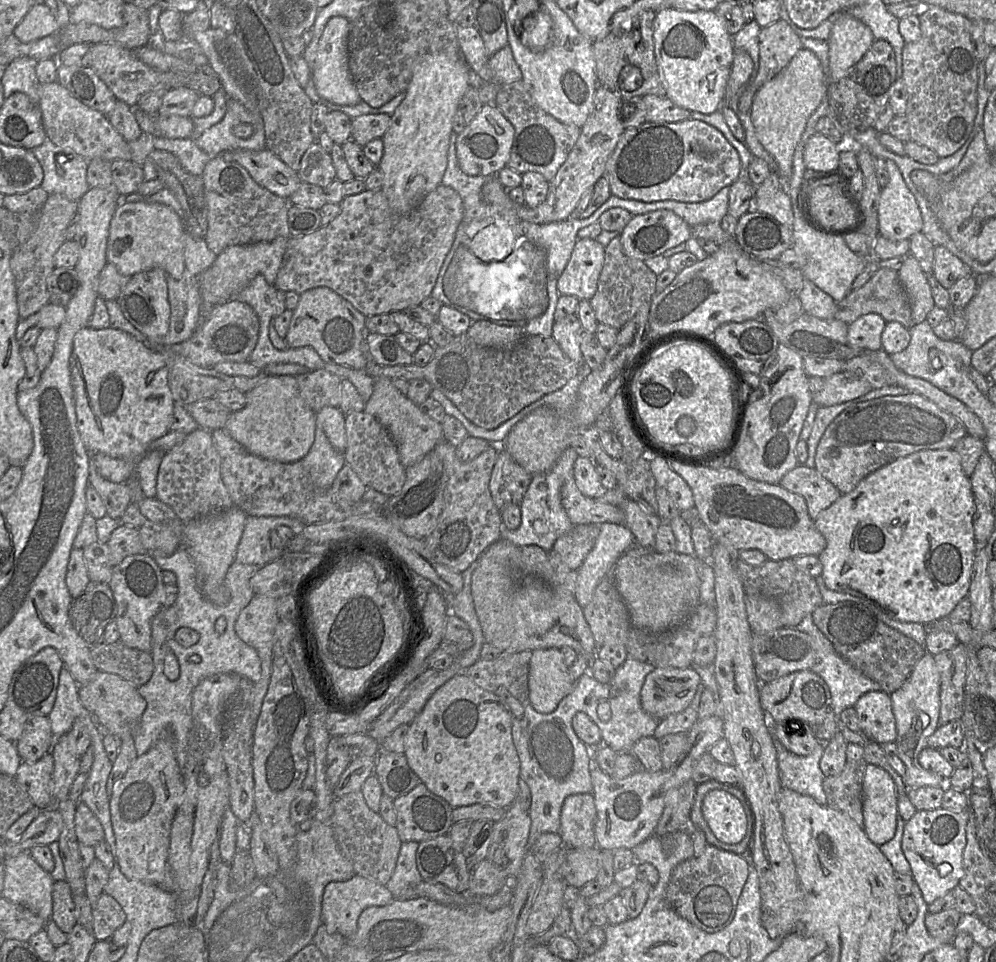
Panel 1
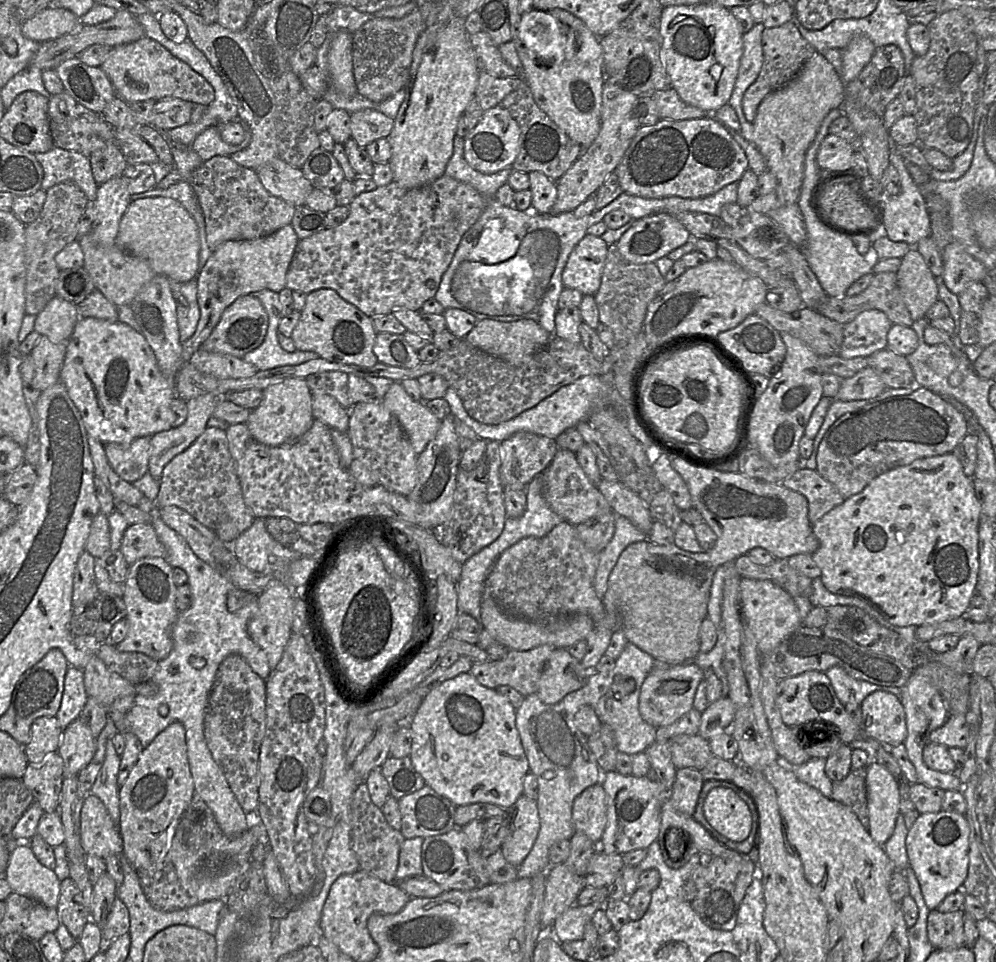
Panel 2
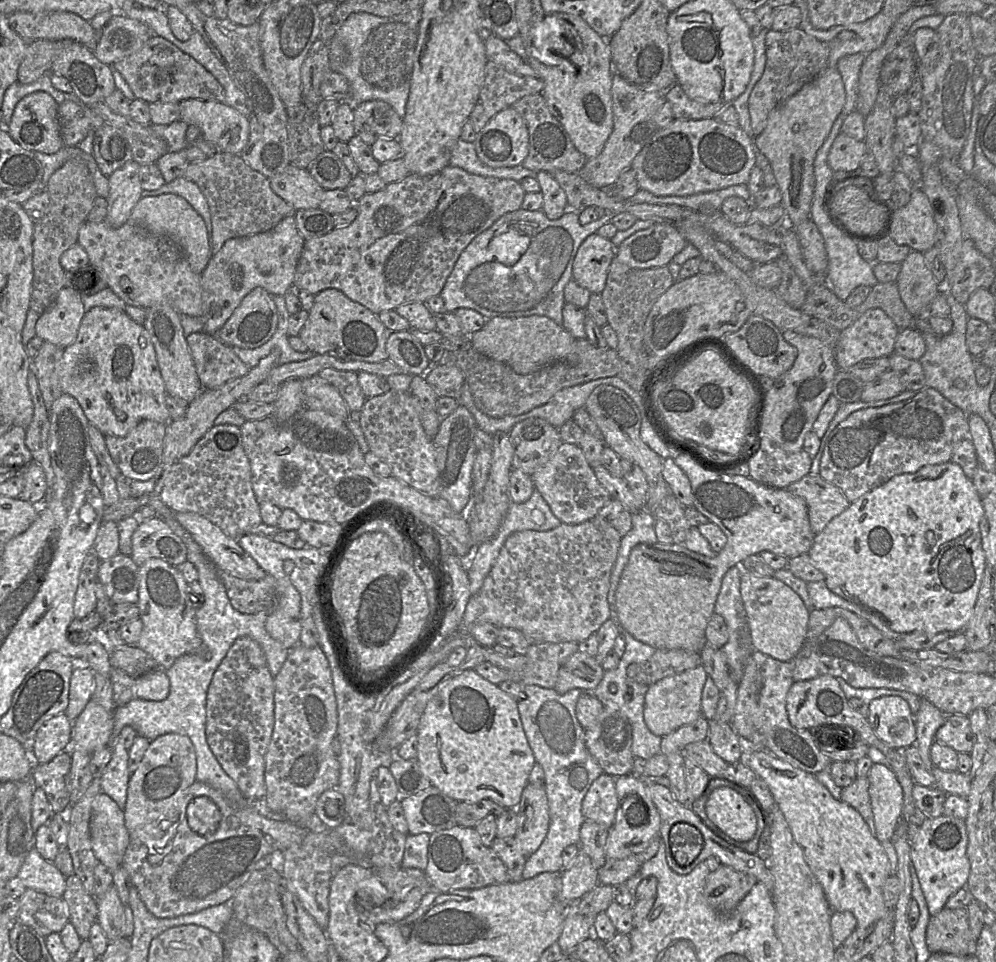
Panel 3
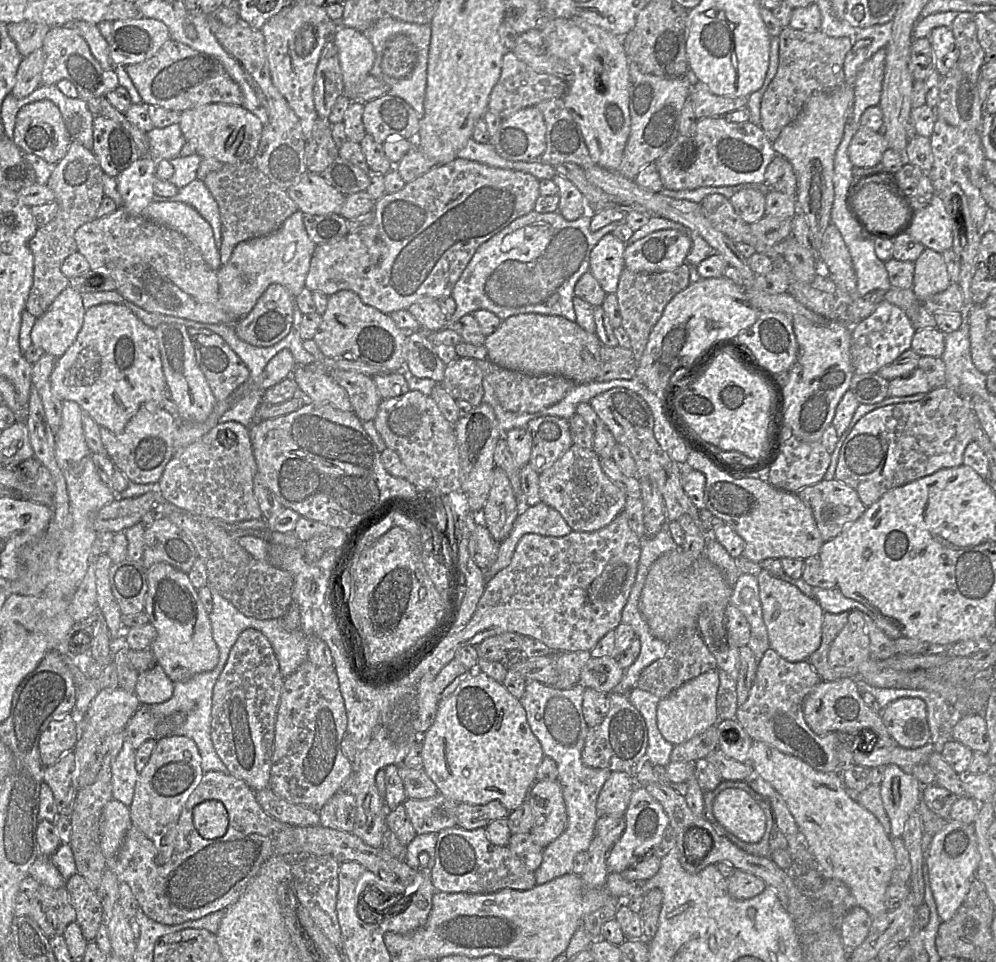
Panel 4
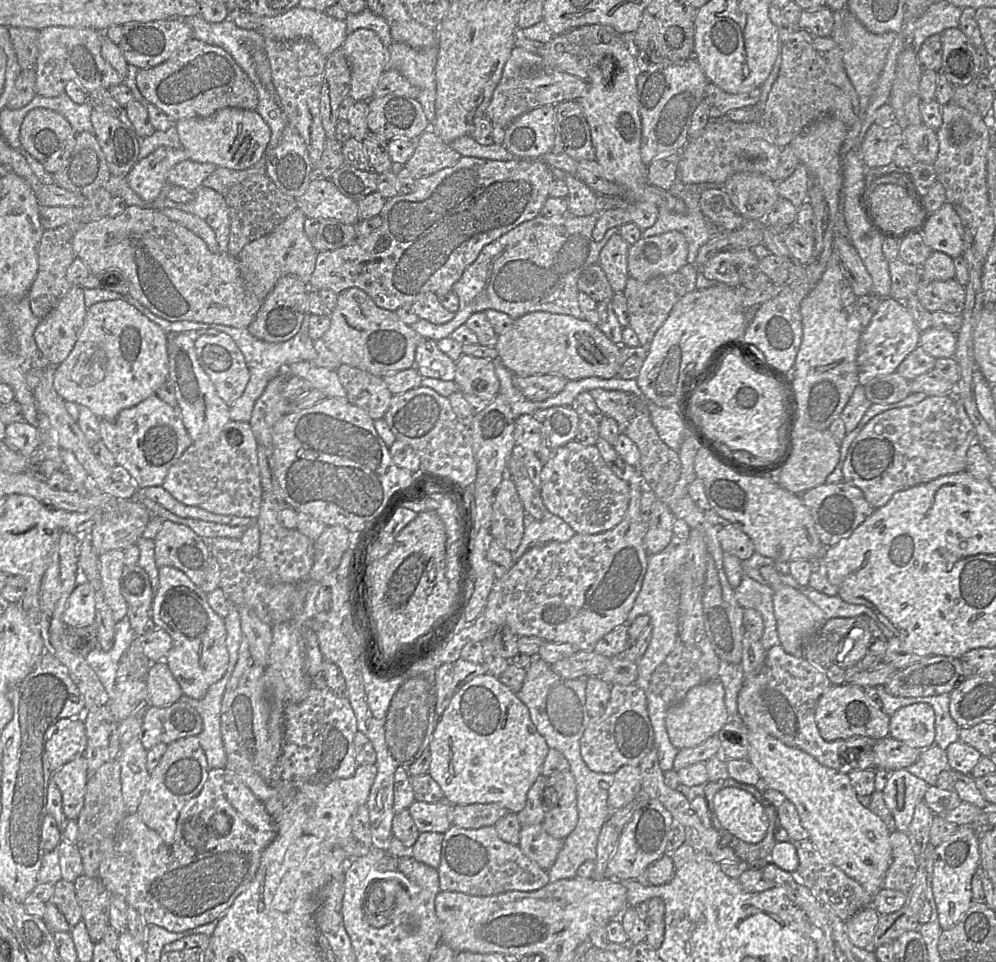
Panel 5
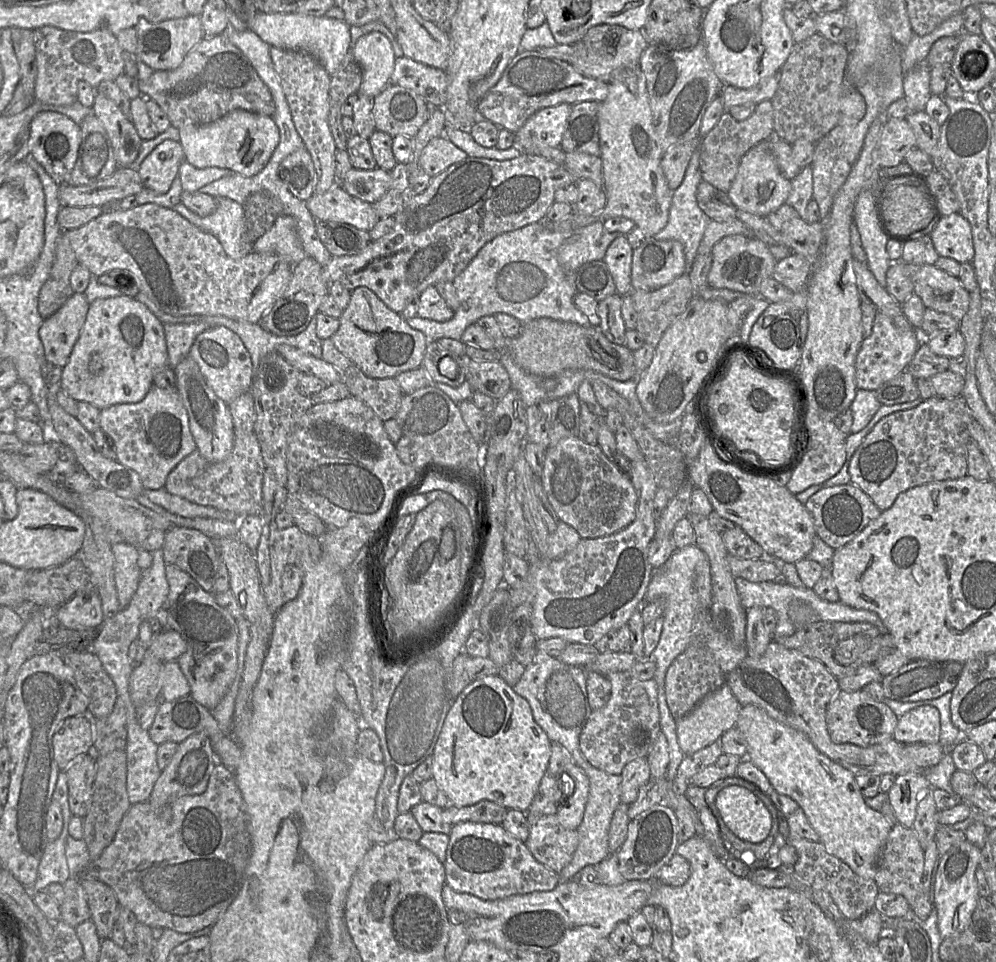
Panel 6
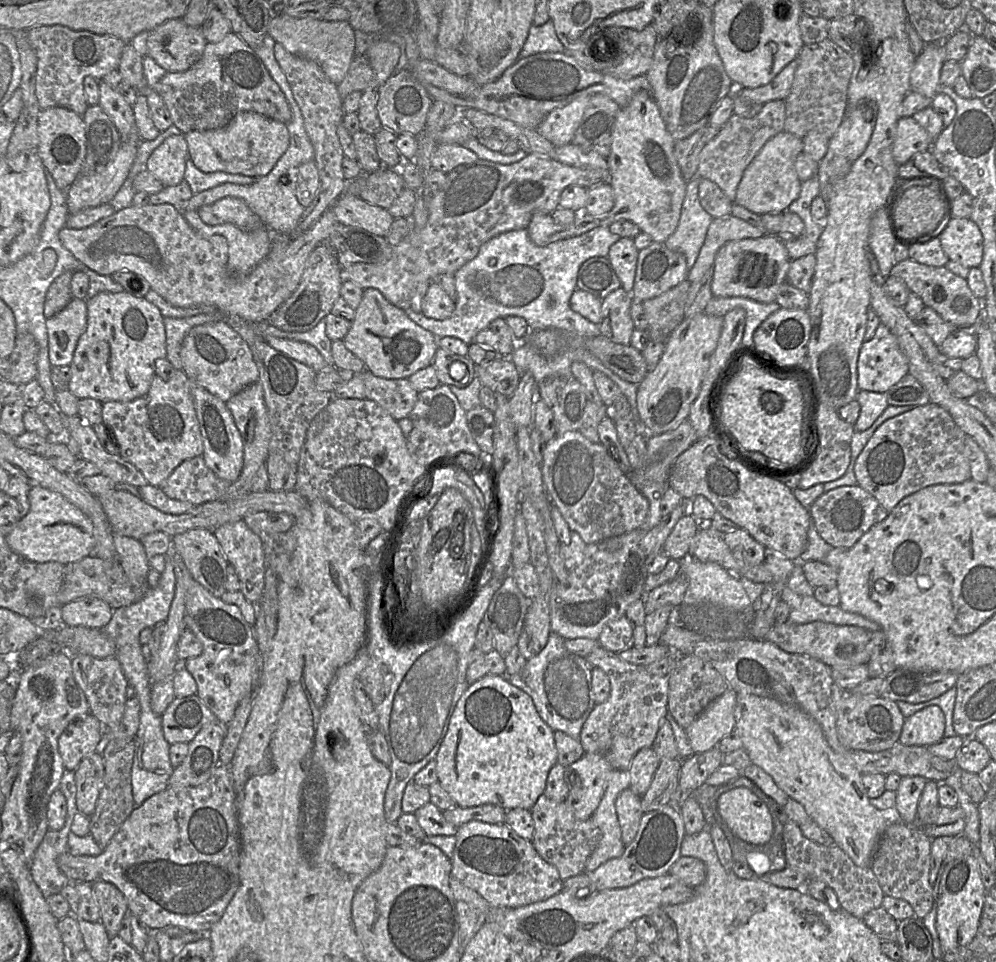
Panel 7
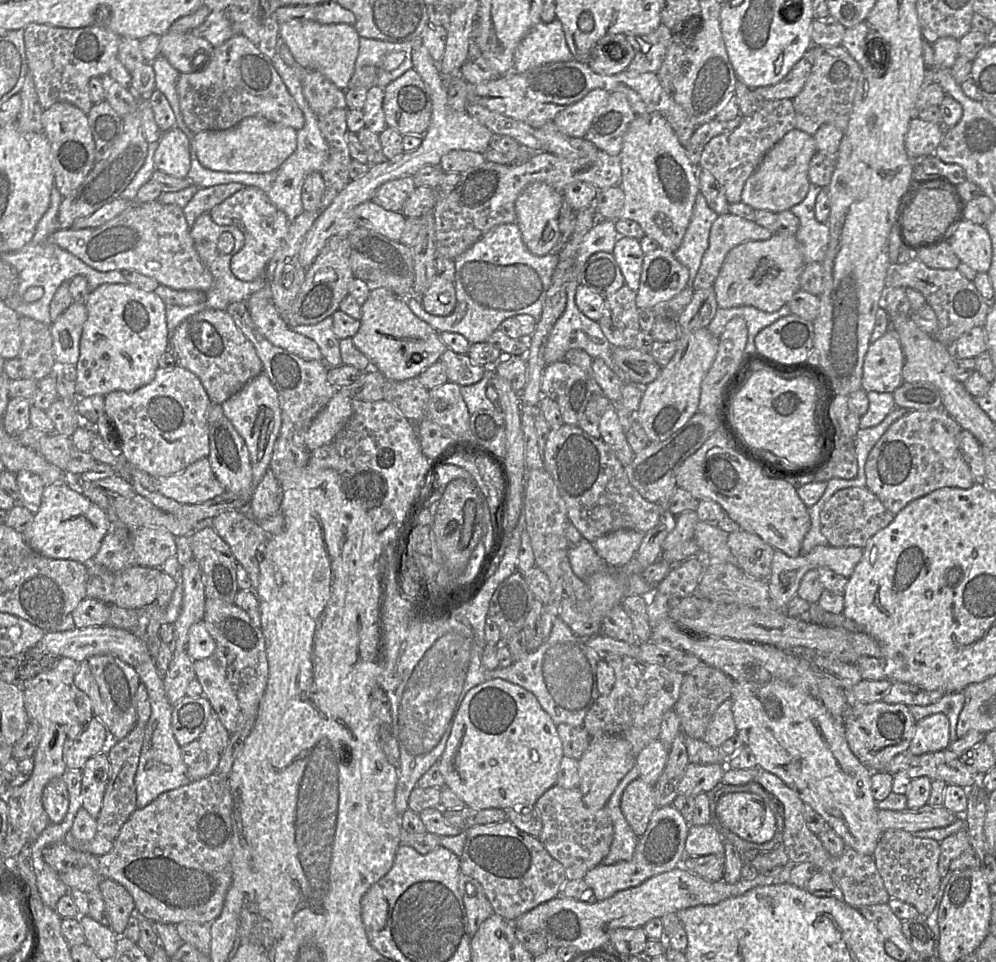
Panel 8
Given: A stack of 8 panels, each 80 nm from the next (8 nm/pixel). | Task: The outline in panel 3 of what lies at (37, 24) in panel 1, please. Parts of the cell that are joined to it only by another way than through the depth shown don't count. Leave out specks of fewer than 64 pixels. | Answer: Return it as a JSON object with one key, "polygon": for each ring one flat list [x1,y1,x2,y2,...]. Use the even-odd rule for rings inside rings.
{"polygon":[[51,12,36,29,37,40,73,40,93,51,100,39,90,22,70,12]]}

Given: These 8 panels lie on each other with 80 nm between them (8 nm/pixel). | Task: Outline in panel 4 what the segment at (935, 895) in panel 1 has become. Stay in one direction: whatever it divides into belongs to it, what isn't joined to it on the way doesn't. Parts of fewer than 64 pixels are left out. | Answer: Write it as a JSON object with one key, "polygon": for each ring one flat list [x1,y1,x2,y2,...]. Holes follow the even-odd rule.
{"polygon":[[954,820,946,821,946,825,932,837,927,854,930,887,941,922,950,920,963,905,979,863,973,824]]}

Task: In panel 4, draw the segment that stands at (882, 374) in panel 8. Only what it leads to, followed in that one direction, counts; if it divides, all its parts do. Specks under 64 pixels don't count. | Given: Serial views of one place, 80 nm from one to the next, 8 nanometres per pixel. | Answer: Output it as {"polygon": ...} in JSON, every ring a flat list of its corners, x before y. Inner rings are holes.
{"polygon":[[882,300,875,310,851,328,850,353,854,373,877,373,911,348,916,329,907,314,899,307]]}

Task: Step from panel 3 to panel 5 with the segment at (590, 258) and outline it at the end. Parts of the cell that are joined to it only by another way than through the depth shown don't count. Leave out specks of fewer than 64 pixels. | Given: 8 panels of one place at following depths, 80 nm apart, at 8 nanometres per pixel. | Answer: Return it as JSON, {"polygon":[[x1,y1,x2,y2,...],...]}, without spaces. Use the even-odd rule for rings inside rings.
{"polygon":[[613,235,599,254,598,263,605,272,614,293,623,293,629,278,627,254,629,244,619,235]]}

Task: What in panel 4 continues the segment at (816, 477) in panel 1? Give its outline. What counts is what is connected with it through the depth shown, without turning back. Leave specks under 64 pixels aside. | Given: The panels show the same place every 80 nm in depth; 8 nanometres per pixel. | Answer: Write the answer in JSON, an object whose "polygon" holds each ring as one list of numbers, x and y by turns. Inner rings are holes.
{"polygon":[[823,479,797,494,812,510,823,542,839,535,867,508,854,488,837,479]]}

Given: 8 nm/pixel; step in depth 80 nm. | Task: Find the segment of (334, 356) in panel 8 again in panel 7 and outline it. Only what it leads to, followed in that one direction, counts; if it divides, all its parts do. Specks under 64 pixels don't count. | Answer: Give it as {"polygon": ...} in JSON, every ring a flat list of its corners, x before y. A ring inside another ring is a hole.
{"polygon":[[324,318,318,322,316,326,306,332,286,332,279,330,271,325,257,325,257,330,261,332,261,336,272,335,277,338,283,338,298,342,304,342,314,346,321,354,324,360,332,366,333,358,331,354,332,341,326,335,326,323]]}

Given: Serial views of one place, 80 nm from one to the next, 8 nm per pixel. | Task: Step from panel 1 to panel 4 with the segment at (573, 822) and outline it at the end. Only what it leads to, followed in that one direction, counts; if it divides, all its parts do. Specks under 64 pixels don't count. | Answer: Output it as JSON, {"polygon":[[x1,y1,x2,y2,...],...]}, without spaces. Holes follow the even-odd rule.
{"polygon":[[623,771,612,772,597,799,596,809,599,817,624,816,636,786,635,776]]}

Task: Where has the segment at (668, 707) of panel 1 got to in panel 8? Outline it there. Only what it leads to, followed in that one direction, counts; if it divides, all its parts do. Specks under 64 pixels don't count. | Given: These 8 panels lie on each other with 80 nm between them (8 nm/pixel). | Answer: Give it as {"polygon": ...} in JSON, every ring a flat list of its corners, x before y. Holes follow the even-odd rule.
{"polygon":[[725,700,715,711,703,741,711,747,719,748,729,738,737,734,733,717,733,702]]}

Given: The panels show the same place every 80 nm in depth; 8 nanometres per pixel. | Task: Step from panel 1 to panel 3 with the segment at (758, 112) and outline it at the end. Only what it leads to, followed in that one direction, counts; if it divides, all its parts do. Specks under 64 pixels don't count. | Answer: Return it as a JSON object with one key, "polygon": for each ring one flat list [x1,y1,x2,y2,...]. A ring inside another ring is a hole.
{"polygon":[[828,66,796,94,773,109,768,115,765,128,754,136,754,144,768,159,781,191,780,205,785,209,785,219,791,229,810,218,815,188,815,156,829,135,833,123,841,114,845,102,843,79,836,67]]}

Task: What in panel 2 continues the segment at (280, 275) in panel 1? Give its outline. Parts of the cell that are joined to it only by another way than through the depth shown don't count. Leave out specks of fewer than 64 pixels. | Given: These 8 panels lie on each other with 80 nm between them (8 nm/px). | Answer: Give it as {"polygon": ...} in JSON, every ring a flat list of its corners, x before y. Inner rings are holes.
{"polygon":[[446,175,417,188,405,189,391,182,356,195,348,205,348,217,340,225,298,241,286,274,286,288,304,294,332,289,371,318,399,309,420,311,423,303,435,296,462,236,486,204,472,186]]}

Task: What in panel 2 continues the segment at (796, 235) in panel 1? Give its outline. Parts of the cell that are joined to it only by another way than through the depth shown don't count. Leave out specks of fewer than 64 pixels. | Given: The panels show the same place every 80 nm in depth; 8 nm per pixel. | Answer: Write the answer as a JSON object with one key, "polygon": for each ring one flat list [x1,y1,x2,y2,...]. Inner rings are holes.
{"polygon":[[840,109,831,110,825,117,818,133,808,148,805,155,805,167,802,186,800,189,800,196,797,201,797,205,804,217,807,237,804,245,801,248,811,270,816,275,822,289,828,296,835,298,844,298,846,296,847,289,860,277,873,271,873,264,877,261,873,247,870,248,867,255,861,255,852,239,843,234,833,232,821,224,813,210,810,207,810,196,814,188,814,185,819,175,827,172,821,170,816,161,816,155,819,149,819,145,822,140,829,134,829,125,831,122,843,115,843,111]]}

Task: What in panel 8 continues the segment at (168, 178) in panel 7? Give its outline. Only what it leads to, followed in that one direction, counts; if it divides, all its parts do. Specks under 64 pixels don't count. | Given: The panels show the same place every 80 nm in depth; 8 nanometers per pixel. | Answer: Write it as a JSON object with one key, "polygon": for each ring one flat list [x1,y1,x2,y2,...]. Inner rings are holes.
{"polygon":[[178,127,164,132,154,153,154,166,159,172,183,179,190,170,190,142]]}

